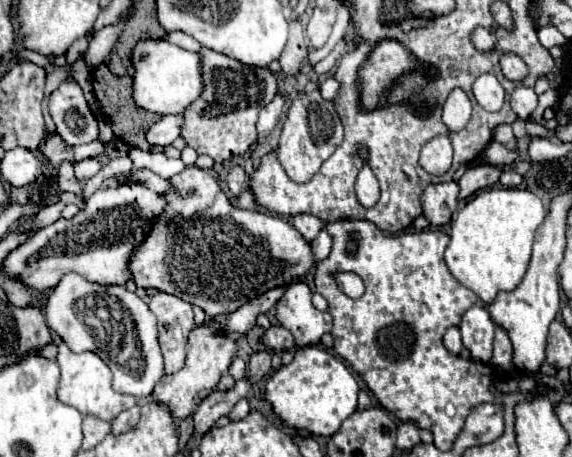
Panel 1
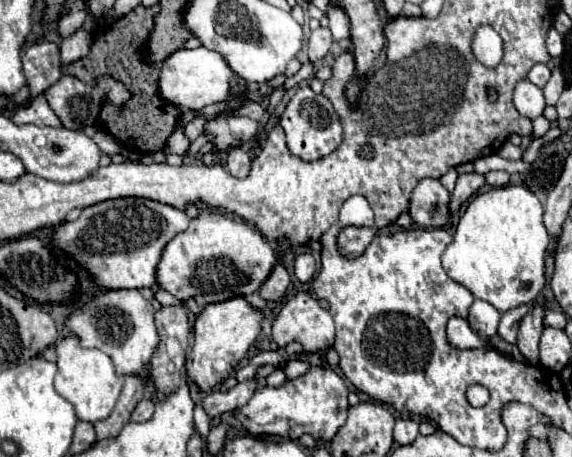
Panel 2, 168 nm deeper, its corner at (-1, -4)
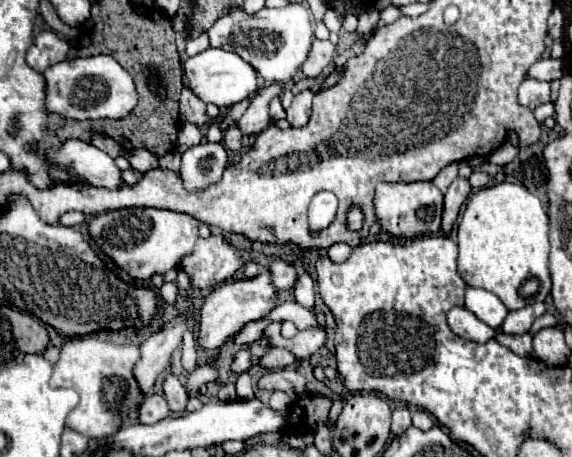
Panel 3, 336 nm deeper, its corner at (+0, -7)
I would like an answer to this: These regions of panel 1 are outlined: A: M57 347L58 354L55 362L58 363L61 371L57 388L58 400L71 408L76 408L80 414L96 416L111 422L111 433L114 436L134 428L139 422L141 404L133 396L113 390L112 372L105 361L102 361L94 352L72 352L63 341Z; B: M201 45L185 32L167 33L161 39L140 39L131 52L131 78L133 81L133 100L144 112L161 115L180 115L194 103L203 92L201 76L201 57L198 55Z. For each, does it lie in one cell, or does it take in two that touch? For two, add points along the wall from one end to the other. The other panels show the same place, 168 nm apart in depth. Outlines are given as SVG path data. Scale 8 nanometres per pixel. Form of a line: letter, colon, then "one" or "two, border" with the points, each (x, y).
A: two, border (138, 403), (118, 413), (110, 421)
B: two, border (166, 36), (169, 41), (197, 53)

